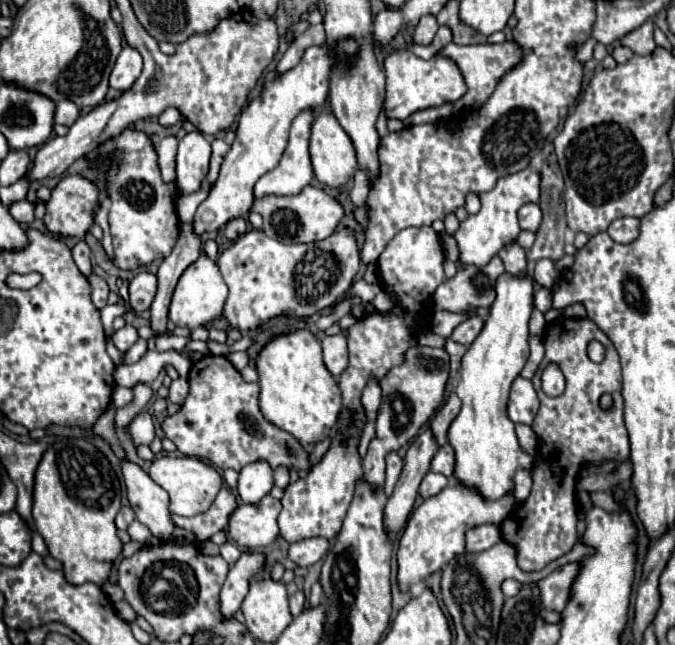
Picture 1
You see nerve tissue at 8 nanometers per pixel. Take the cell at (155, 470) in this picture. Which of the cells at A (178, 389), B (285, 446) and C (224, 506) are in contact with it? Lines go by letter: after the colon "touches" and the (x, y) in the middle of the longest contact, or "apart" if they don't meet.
A: apart
B: touches (203, 461)
C: touches (199, 512)

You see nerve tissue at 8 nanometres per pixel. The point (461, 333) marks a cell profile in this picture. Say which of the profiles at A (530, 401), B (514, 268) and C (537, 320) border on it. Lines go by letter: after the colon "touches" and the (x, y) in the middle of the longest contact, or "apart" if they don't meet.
A: apart
B: apart
C: apart

